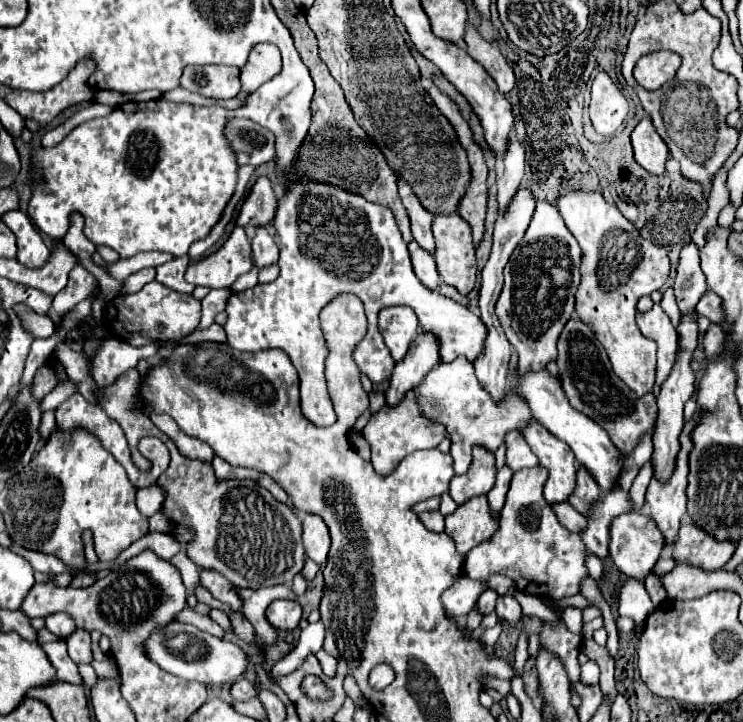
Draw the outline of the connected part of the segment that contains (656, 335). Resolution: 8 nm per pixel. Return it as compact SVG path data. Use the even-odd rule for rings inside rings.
M654 305L646 313L636 313L636 321L638 321L638 329L642 331L642 335L646 335L658 343L656 383L662 385L662 381L668 377L672 363L674 363L678 333L676 333L670 317L664 313L664 309L660 305Z

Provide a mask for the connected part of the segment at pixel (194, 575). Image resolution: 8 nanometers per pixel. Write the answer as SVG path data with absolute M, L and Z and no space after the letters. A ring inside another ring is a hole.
M186 548L168 561L179 570L188 595L194 594L195 587L200 586L199 572L197 565L188 558Z

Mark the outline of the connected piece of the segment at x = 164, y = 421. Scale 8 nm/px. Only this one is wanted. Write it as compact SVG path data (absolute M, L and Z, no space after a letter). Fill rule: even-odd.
M150 415L152 423L156 427L160 427L172 441L174 445L178 447L180 453L184 453L188 459L200 459L200 461L212 461L214 457L214 451L210 449L210 445L206 445L204 441L196 439L196 437L190 437L186 435L172 417L168 415Z

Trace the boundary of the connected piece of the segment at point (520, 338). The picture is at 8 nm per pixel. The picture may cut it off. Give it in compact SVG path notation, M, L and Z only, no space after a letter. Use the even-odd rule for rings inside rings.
M538 201L530 227L514 249L504 269L504 289L496 303L496 315L518 353L518 375L526 371L542 371L550 361L556 361L556 341L562 327L574 311L574 293L580 285L580 247L566 229L556 205ZM566 253L566 267L558 267L558 259ZM536 275L546 275L536 279Z

